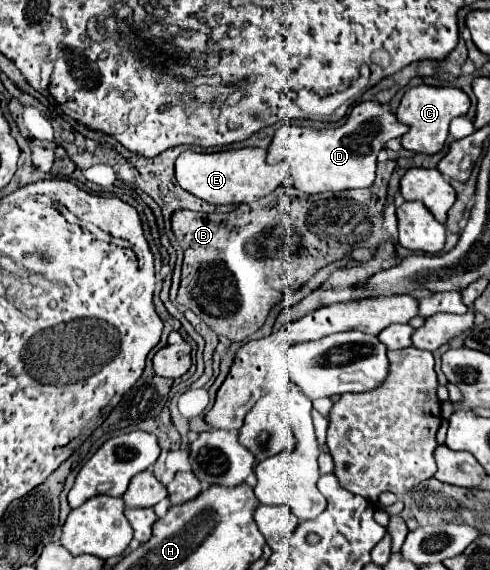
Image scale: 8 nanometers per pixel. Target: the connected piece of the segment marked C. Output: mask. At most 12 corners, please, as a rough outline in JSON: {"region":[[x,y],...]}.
{"region":[[416,85],[396,115],[410,131],[402,147],[436,153],[448,125],[468,113],[458,87]]}

